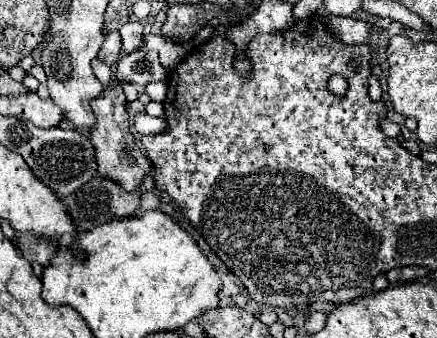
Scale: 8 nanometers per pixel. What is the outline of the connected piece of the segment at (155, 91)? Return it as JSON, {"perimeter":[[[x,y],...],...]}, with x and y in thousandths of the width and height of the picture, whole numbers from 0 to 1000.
{"perimeter":[[[352,240],[352,246],[339,246],[334,251],[334,275],[343,281],[348,299],[375,299],[375,281],[380,281],[380,246],[375,240]]]}

